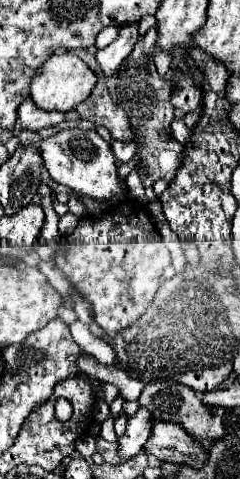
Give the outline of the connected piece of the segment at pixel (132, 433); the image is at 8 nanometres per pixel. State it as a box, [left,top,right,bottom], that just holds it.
[117,409,151,459]

